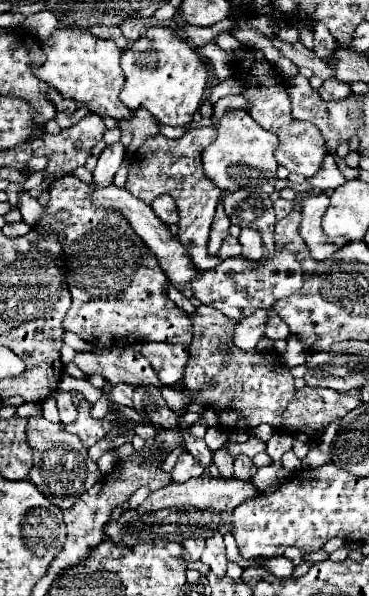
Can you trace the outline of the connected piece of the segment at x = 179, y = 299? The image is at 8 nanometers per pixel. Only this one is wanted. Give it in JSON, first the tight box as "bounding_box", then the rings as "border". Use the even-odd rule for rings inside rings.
{"bounding_box":[168,285,196,315],"border":[[[170,285],[168,289],[170,289],[170,291],[168,291],[168,293],[170,293],[170,299],[172,299],[180,309],[184,309],[188,315],[190,315],[190,313],[196,313],[196,307],[192,305],[192,301],[186,299],[178,289],[174,289],[174,285]]]}

